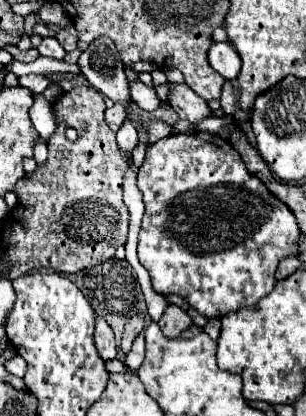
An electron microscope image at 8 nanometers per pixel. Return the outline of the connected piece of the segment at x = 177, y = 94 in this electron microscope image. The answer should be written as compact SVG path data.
M171 84L167 102L179 114L181 120L189 120L191 124L199 124L203 118L211 116L207 102L185 84Z

